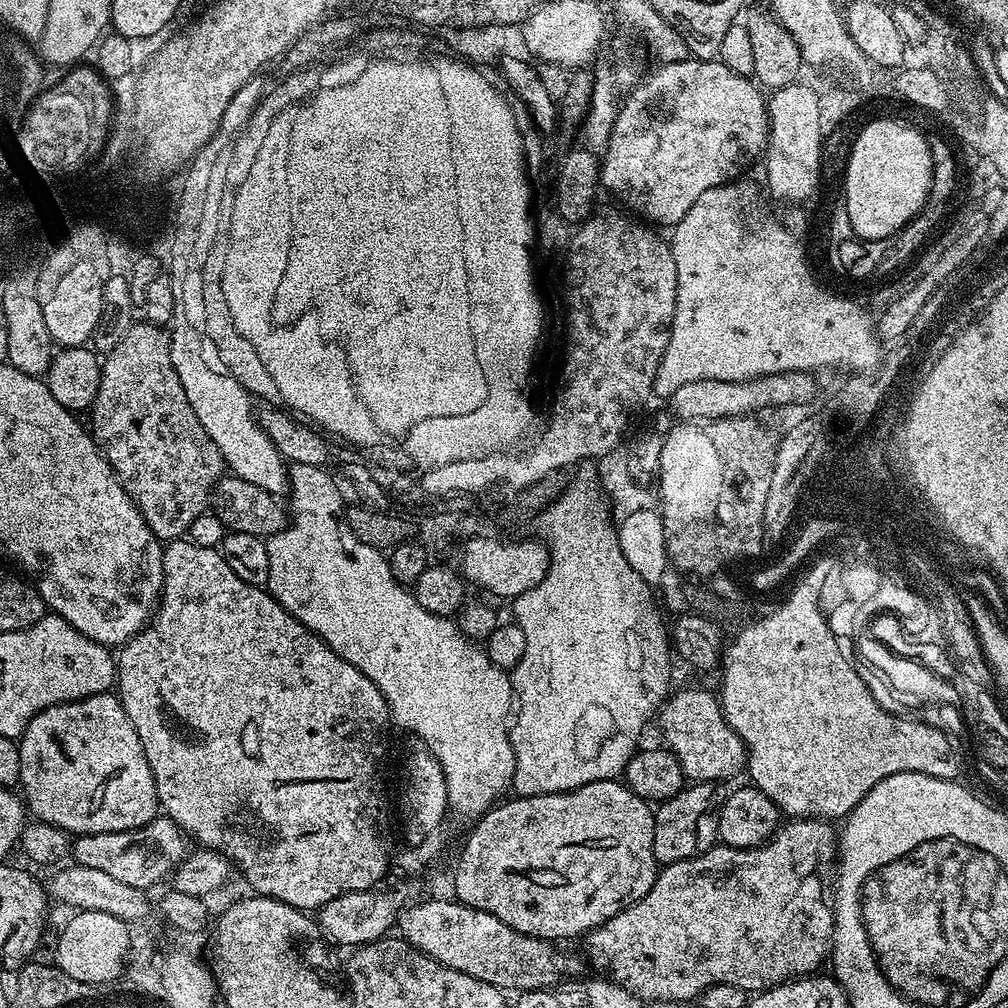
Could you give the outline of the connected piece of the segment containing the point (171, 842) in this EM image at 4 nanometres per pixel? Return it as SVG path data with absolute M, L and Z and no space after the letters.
M158 816L136 831L93 832L73 841L73 861L82 867L101 870L127 886L140 890L166 879L174 872L189 853L185 833L171 819Z

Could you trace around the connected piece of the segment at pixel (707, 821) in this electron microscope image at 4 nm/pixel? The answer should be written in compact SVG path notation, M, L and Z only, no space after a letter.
M692 782L678 794L674 794L674 798L663 801L655 809L654 858L657 865L682 862L713 847L714 825L725 797L720 788L721 785L716 782Z

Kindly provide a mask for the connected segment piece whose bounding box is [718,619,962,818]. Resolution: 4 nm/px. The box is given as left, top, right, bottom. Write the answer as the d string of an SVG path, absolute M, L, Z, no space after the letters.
M827 619L821 624L816 624L814 632L758 632L749 630L736 641L735 648L728 655L727 680L725 681L725 691L718 697L720 709L724 711L724 717L728 725L738 734L738 738L744 743L746 753L746 776L749 776L751 783L770 802L774 802L781 813L788 818L821 818L820 816L837 816L843 818L866 798L866 794L882 778L890 778L890 774L902 774L903 772L917 772L918 774L930 774L934 778L943 780L956 780L962 772L962 745L954 742L951 735L940 728L935 728L923 719L911 720L908 716L895 716L892 712L887 712L878 701L872 697L872 692L868 689L866 681L860 677L860 672L848 661L846 653L840 649L840 644L836 641L836 636L832 633L831 623Z

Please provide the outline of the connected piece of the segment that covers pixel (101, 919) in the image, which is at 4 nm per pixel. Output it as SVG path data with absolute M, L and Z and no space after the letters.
M77 911L72 914L68 920L68 925L60 932L60 937L56 940L56 949L54 955L59 959L59 965L62 971L69 973L71 976L79 976L80 981L97 982L106 980L108 977L116 975L120 969L120 955L129 946L128 938L129 925L119 920L110 913L83 912Z

